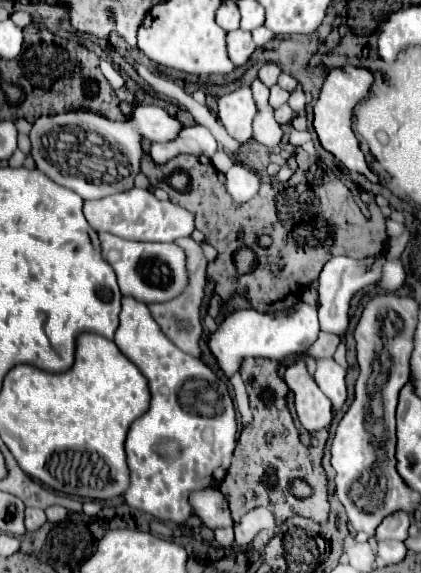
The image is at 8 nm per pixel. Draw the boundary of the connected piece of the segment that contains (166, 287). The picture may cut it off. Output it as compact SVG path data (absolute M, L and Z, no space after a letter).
M98 232L102 256L114 268L122 296L132 296L138 302L166 302L178 296L186 286L186 254L176 244L160 242L134 242L108 232Z

